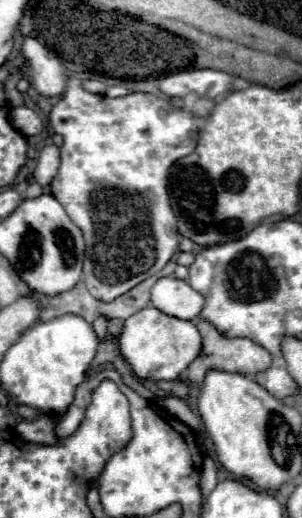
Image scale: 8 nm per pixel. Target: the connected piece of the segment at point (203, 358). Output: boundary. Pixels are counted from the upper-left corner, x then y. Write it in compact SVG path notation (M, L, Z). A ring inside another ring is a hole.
M198 320L196 328L202 334L202 352L188 366L188 372L186 372L192 382L202 382L204 374L210 368L218 368L218 370L226 370L226 372L240 372L240 374L256 374L256 372L262 372L262 370L270 368L270 362L272 362L270 354L260 344L256 344L248 338L226 338L212 324L208 324L208 320Z

